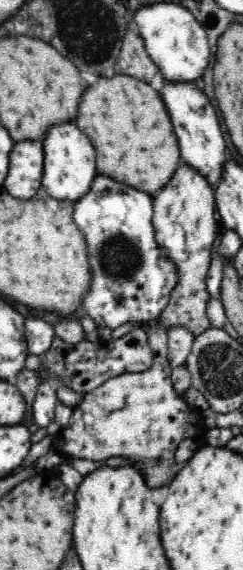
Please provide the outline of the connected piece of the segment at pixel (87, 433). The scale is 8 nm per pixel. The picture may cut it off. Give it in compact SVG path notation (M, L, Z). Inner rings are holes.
M157 324L148 329L147 340L156 343L150 369L114 377L91 393L84 394L57 440L60 440L58 446L63 456L94 462L106 461L110 457L129 459L129 465L141 472L145 484L152 490L160 490L176 474L178 445L196 438L205 429L203 420L197 417L199 412L190 413L185 397L174 390L167 359L168 331Z

